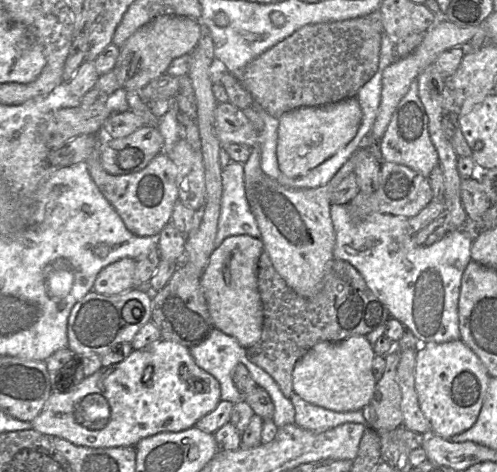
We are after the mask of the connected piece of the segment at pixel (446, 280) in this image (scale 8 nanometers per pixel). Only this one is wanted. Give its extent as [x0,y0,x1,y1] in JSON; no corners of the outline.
[330,204,478,345]

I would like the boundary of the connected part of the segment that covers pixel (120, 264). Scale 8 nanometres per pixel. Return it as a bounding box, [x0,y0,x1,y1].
[92,258,136,295]

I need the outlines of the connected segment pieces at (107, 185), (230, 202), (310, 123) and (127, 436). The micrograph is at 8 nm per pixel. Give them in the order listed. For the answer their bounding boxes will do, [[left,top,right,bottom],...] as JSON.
[[85,137,178,237],[214,161,260,248],[276,98,362,178],[30,339,221,447]]

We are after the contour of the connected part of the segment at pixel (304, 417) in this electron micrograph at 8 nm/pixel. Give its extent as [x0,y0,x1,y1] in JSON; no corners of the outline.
[290,393,366,433]

